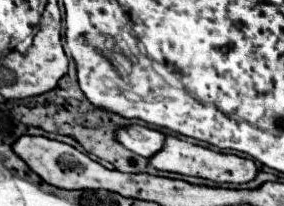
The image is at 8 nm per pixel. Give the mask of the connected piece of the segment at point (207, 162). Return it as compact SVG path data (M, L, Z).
M166 135L164 145L158 153L148 157L148 163L160 171L172 171L172 173L182 173L182 175L194 175L202 179L212 179L216 183L248 183L256 177L256 163L248 157L240 157L234 153L222 153L214 151L210 147L194 145L190 141L184 141L178 135Z

